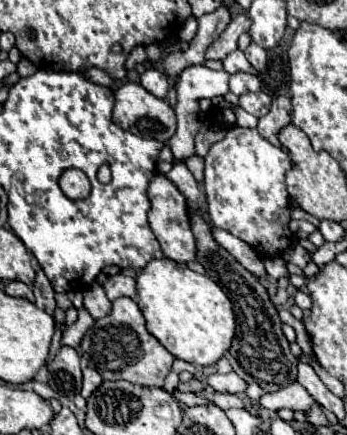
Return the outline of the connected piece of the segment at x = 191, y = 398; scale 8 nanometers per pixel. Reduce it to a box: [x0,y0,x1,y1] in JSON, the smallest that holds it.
[173,389,213,407]

